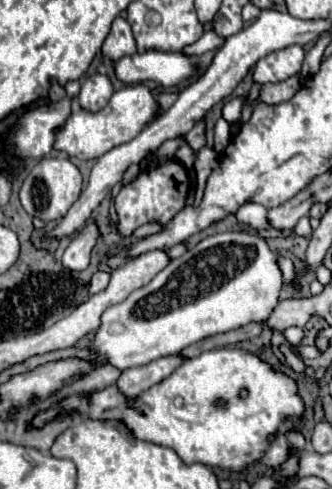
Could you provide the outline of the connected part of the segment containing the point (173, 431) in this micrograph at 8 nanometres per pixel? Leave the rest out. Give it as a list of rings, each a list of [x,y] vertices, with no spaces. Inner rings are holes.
[[[223,347],[187,359],[173,371],[173,375],[133,401],[121,397],[115,385],[109,385],[107,389],[93,393],[89,399],[73,395],[61,405],[39,413],[33,423],[35,427],[41,427],[63,411],[87,415],[91,419],[119,419],[137,439],[177,451],[185,465],[203,463],[239,473],[263,459],[271,445],[271,437],[287,419],[303,421],[305,403],[299,397],[297,381],[287,373],[271,367],[245,349]],[[241,391],[247,391],[247,395],[241,397]],[[217,399],[223,399],[225,405],[219,407]]]

